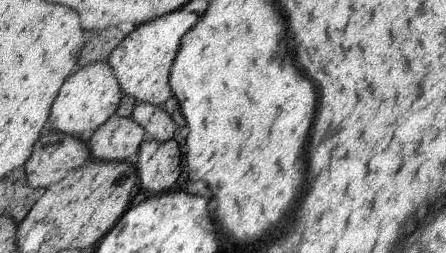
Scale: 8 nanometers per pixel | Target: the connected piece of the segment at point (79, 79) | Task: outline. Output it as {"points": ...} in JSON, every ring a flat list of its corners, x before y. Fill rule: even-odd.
{"points":[[95,62,77,68,67,76,60,87,57,99,53,102,52,115,49,118,51,130,81,136,86,142,117,111,121,101,121,90,116,74,108,62]]}

